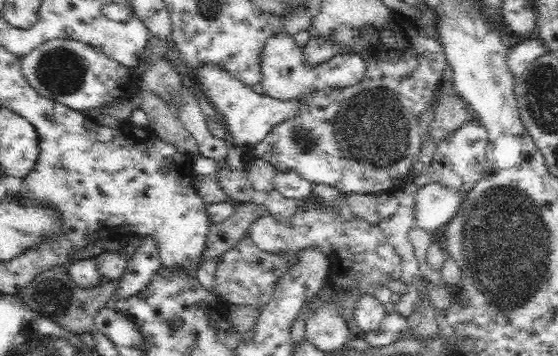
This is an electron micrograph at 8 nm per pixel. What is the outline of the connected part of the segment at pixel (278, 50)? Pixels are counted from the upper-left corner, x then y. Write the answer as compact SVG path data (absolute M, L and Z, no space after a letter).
M286 30L273 33L265 43L261 60L261 83L264 94L281 101L299 99L303 94L311 94L323 88L343 88L358 83L366 72L365 61L357 53L335 54L327 62L312 65L307 62L304 47L297 46L293 35Z

